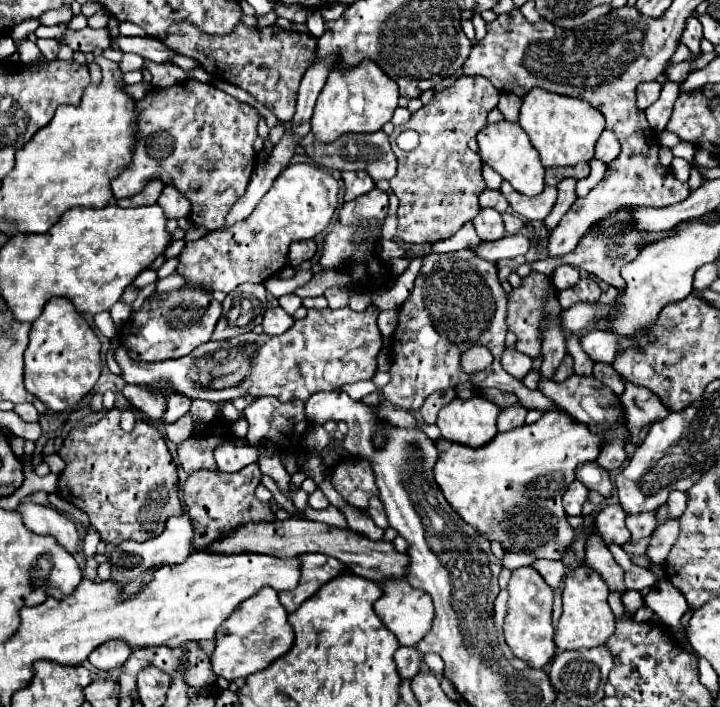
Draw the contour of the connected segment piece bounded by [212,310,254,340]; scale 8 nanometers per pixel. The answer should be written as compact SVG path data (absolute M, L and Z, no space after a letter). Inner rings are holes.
M224 310L220 322L216 324L216 330L214 330L214 334L212 334L212 340L230 340L230 338L234 338L234 336L238 336L238 334L250 332L252 326L254 326L254 324L248 324L248 326L234 326L234 324L230 324L230 322L228 322L228 312Z

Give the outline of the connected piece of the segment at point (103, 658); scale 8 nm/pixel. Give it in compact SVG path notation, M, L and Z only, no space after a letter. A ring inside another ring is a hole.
M108 640L90 654L90 662L100 670L112 670L116 666L122 666L128 660L130 652L132 648L124 640Z

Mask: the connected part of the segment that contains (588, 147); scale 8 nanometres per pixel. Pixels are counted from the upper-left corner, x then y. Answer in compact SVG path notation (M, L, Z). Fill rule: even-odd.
M532 90L522 98L520 126L528 134L532 146L538 150L540 162L546 168L558 168L590 162L594 158L594 146L604 132L606 122L596 108L588 106L588 102L582 102L580 98L568 98L546 90Z

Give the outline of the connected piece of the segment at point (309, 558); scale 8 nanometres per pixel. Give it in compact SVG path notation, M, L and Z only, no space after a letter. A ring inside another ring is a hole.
M304 554L300 556L302 570L300 570L300 584L292 592L278 594L282 606L288 612L294 612L306 598L316 594L326 582L346 572L346 566L340 560L328 558L324 554Z

